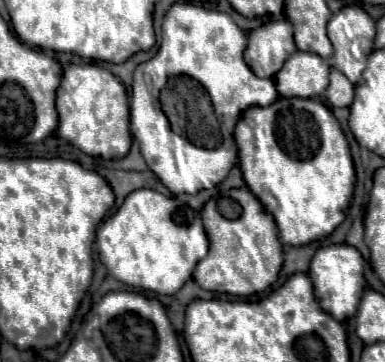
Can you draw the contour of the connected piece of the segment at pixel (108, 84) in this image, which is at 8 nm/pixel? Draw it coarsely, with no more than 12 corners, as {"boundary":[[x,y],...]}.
{"boundary":[[95,63],[69,65],[57,135],[103,159],[131,147],[123,83]]}

